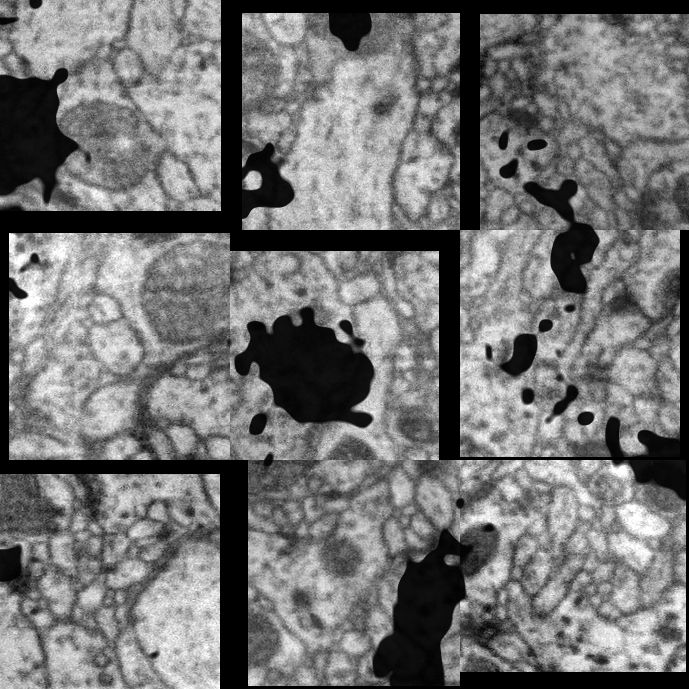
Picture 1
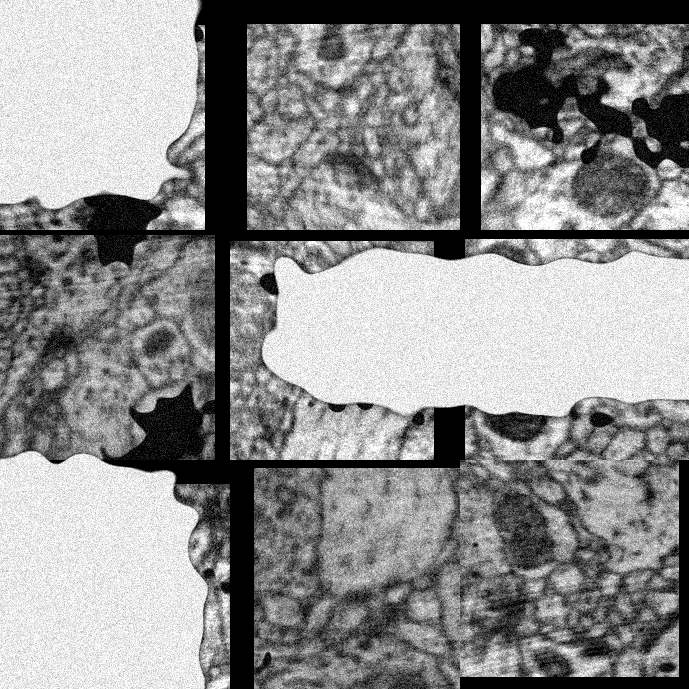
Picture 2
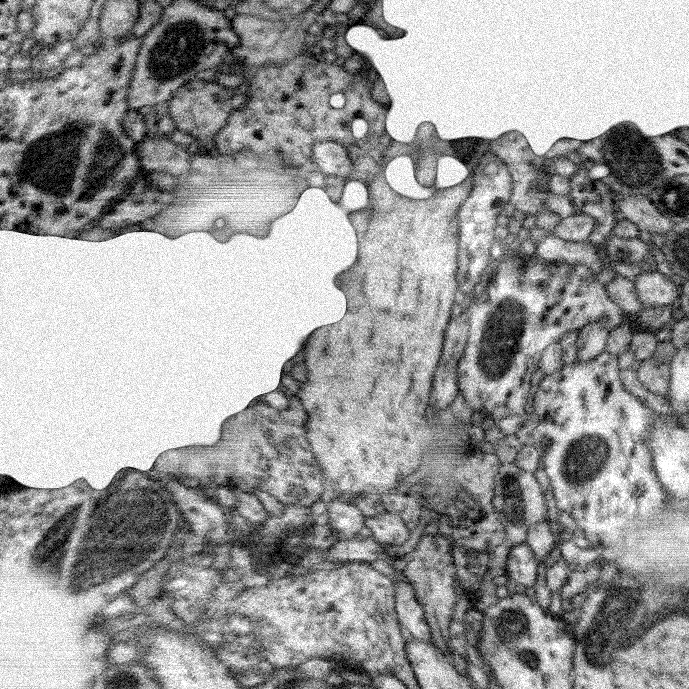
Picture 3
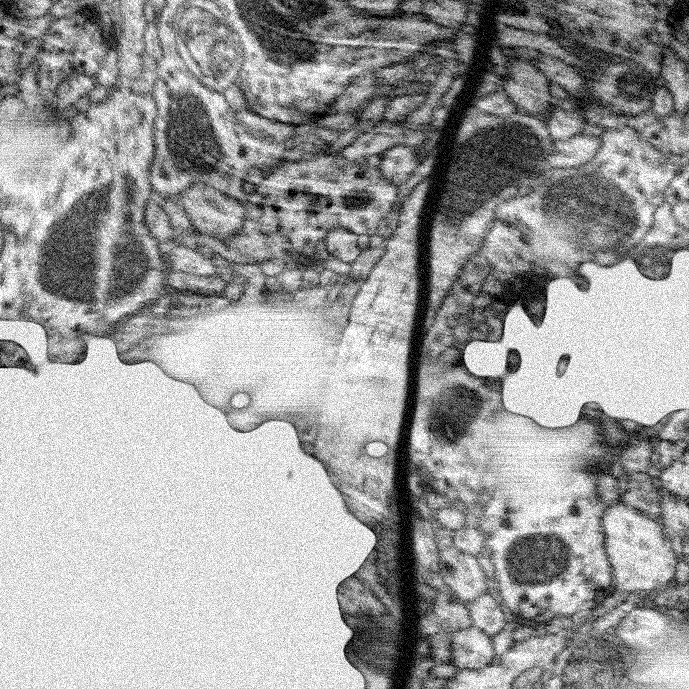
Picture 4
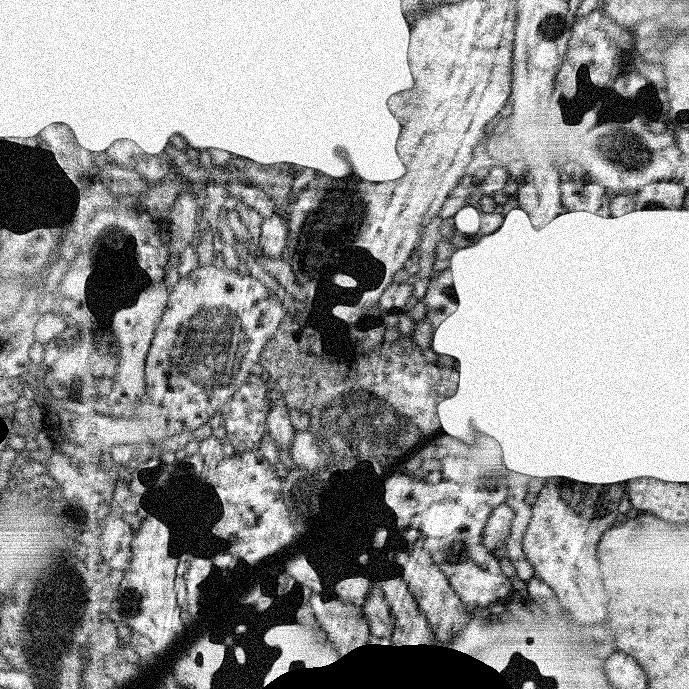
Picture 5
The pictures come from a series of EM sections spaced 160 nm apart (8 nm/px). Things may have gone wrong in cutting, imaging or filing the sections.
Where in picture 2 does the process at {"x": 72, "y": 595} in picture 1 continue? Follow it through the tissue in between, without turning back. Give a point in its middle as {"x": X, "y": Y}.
{"x": 551, "y": 609}

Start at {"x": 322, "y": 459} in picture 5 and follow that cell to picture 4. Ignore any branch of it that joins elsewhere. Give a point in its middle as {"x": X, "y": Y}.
{"x": 351, "y": 595}

